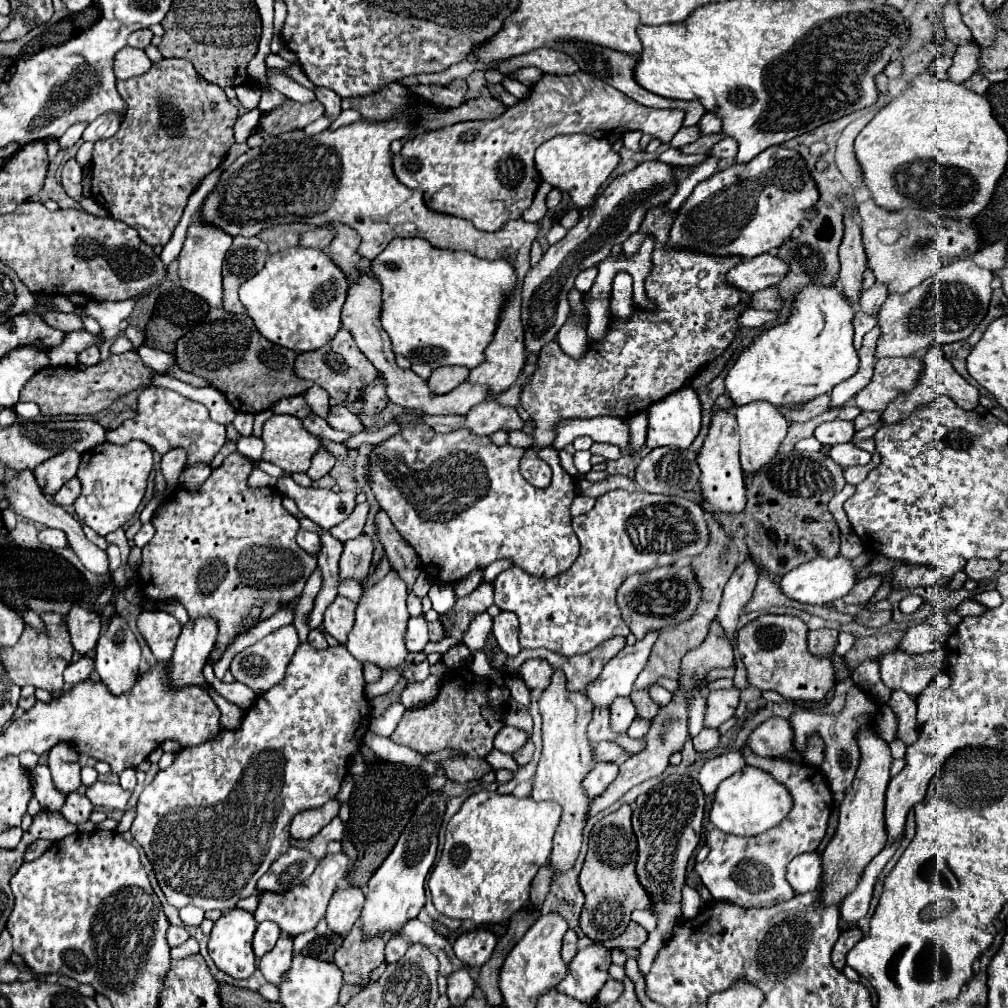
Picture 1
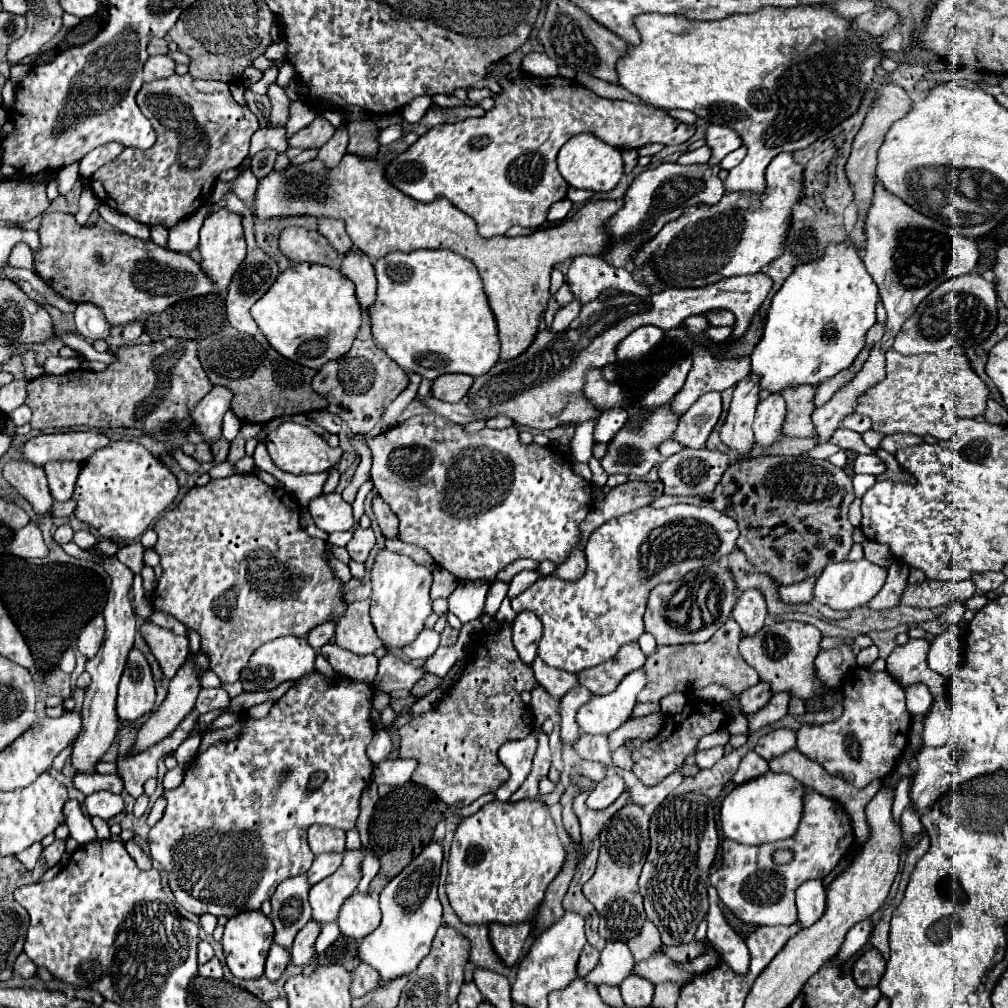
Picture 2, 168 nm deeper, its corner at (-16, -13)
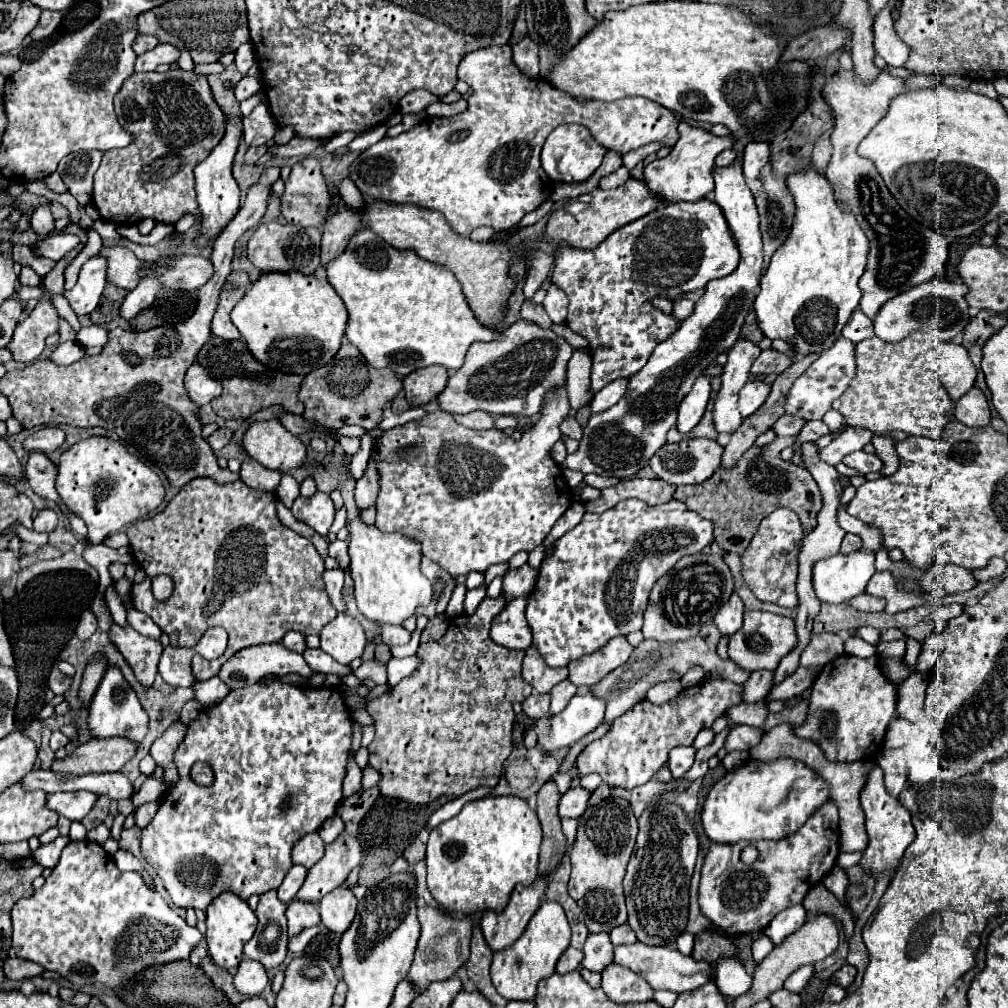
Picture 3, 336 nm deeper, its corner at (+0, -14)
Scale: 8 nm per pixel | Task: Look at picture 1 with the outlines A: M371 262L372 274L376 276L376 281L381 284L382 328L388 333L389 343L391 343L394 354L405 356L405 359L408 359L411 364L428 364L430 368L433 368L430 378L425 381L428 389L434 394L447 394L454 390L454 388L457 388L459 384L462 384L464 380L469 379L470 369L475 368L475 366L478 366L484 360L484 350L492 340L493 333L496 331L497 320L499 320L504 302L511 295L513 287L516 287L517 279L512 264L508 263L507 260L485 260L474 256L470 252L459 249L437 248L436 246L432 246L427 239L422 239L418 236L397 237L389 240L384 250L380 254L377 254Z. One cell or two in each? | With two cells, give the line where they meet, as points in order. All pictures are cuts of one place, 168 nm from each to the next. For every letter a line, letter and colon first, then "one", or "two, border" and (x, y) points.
A: two, border (433, 369), (440, 365), (449, 364), (464, 365), (469, 369)

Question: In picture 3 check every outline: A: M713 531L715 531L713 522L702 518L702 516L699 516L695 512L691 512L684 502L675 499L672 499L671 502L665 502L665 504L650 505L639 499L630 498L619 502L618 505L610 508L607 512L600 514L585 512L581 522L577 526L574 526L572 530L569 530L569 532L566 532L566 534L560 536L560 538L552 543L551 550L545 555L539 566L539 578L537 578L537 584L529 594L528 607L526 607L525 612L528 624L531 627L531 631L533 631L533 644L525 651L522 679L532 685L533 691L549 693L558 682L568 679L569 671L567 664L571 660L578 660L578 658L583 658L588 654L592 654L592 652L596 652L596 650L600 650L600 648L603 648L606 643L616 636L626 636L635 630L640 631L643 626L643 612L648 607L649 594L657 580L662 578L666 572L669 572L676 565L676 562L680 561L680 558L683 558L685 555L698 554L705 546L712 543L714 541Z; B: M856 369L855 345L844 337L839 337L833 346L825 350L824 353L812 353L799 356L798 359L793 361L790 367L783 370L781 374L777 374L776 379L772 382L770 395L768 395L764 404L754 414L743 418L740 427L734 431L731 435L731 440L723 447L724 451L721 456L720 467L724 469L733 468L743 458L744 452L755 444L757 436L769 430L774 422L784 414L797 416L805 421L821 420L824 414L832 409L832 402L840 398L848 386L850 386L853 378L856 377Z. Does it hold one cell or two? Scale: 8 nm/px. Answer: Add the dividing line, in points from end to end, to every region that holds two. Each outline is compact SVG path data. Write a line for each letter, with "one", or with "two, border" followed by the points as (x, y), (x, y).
A: two, border (533, 642), (549, 665), (552, 667), (566, 667)
B: two, border (819, 354), (791, 384), (791, 388), (783, 402), (785, 413)

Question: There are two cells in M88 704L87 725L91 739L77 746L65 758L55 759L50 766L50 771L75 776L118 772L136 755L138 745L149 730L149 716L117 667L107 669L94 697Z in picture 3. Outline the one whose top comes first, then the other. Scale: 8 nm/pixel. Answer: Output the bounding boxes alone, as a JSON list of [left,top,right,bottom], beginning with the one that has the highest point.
[[87,667,149,745],[50,738,139,775]]

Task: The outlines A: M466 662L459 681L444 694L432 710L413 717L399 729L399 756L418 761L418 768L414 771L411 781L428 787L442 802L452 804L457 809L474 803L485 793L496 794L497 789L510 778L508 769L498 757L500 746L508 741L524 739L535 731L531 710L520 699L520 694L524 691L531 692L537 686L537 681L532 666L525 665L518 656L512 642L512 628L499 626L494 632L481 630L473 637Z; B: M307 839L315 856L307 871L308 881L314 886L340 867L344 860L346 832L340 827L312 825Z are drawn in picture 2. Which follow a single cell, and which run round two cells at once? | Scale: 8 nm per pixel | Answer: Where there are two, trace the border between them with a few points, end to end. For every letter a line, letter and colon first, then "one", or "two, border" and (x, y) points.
A: one
B: two, border (342, 852), (322, 852), (315, 856)

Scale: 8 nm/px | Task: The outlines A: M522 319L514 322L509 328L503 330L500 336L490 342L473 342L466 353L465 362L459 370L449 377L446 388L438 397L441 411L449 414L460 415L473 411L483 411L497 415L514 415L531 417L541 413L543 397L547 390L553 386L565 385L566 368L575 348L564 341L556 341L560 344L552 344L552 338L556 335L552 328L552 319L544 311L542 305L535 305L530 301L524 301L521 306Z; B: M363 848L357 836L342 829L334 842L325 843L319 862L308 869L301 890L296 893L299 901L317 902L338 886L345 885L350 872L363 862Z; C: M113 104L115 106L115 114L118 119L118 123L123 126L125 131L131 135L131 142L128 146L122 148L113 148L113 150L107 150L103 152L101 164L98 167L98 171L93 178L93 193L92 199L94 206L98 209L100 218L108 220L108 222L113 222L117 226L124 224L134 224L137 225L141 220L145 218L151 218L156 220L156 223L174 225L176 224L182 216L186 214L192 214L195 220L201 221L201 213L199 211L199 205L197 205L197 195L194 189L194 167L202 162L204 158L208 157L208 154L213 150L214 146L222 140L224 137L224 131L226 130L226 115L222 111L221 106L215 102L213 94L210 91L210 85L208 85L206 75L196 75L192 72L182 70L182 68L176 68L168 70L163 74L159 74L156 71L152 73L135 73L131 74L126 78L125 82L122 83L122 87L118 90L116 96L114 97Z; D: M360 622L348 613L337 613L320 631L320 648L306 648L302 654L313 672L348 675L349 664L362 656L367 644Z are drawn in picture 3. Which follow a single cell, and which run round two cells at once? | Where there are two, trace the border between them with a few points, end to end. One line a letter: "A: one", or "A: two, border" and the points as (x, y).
A: two, border (522, 319), (536, 323), (549, 329)
B: one
C: one
D: two, border (319, 648), (339, 663), (347, 665)

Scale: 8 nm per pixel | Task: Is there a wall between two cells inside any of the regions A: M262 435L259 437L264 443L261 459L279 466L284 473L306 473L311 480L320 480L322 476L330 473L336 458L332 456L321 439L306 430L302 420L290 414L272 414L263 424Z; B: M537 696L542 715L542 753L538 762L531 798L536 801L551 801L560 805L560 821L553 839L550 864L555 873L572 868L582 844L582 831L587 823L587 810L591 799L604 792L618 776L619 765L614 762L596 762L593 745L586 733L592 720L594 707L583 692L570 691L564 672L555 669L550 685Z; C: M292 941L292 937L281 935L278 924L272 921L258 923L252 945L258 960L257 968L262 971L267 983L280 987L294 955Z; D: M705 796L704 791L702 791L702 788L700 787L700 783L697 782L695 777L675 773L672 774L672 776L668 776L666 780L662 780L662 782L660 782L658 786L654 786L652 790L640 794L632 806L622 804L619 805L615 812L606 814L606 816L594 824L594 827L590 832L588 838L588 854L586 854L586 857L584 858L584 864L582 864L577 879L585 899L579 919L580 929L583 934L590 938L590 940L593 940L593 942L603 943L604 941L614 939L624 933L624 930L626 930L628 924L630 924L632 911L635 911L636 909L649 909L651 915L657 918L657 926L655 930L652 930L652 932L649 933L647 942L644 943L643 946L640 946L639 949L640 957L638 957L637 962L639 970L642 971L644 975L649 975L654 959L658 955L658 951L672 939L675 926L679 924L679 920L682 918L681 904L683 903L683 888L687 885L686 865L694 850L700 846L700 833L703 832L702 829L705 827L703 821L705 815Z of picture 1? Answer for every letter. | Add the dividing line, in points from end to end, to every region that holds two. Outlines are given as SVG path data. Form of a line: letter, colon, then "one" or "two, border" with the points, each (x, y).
A: two, border (321, 445), (311, 458), (306, 472)
B: two, border (597, 762), (581, 779), (580, 787), (590, 799)
C: two, border (281, 935), (273, 946), (257, 959)
D: two, border (632, 806), (630, 823), (636, 838), (634, 872), (640, 886), (649, 896), (649, 909)

